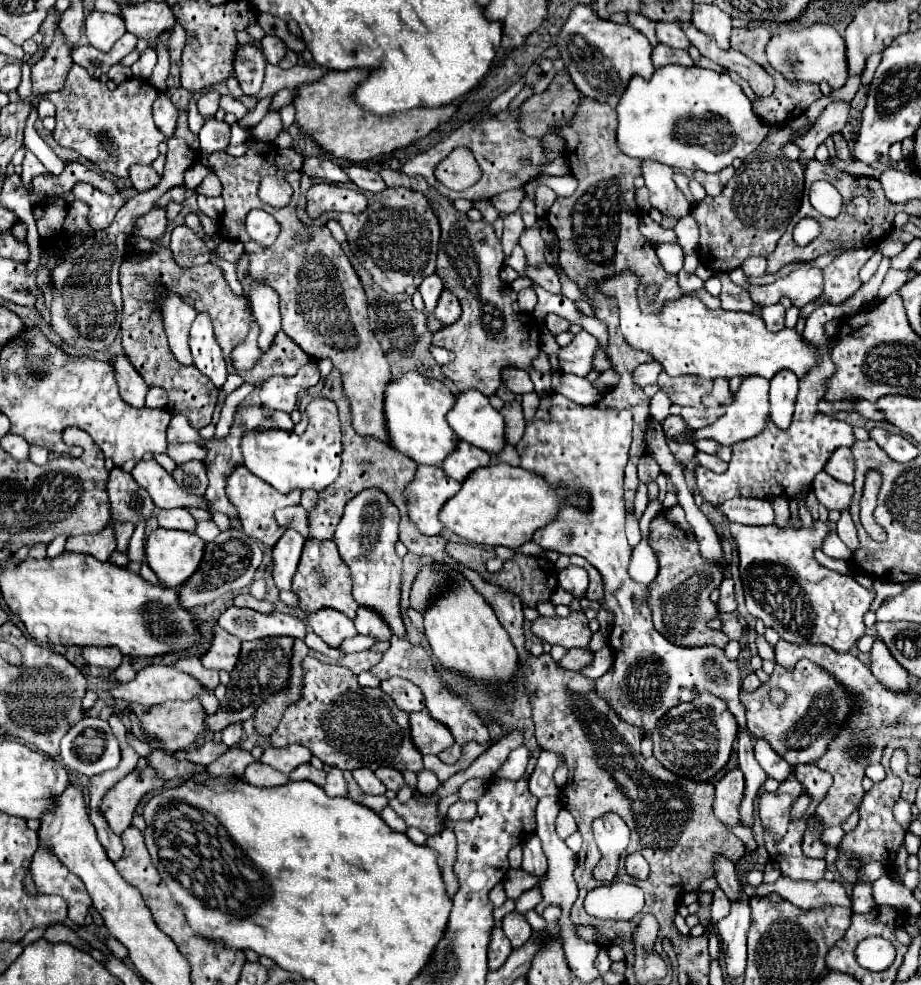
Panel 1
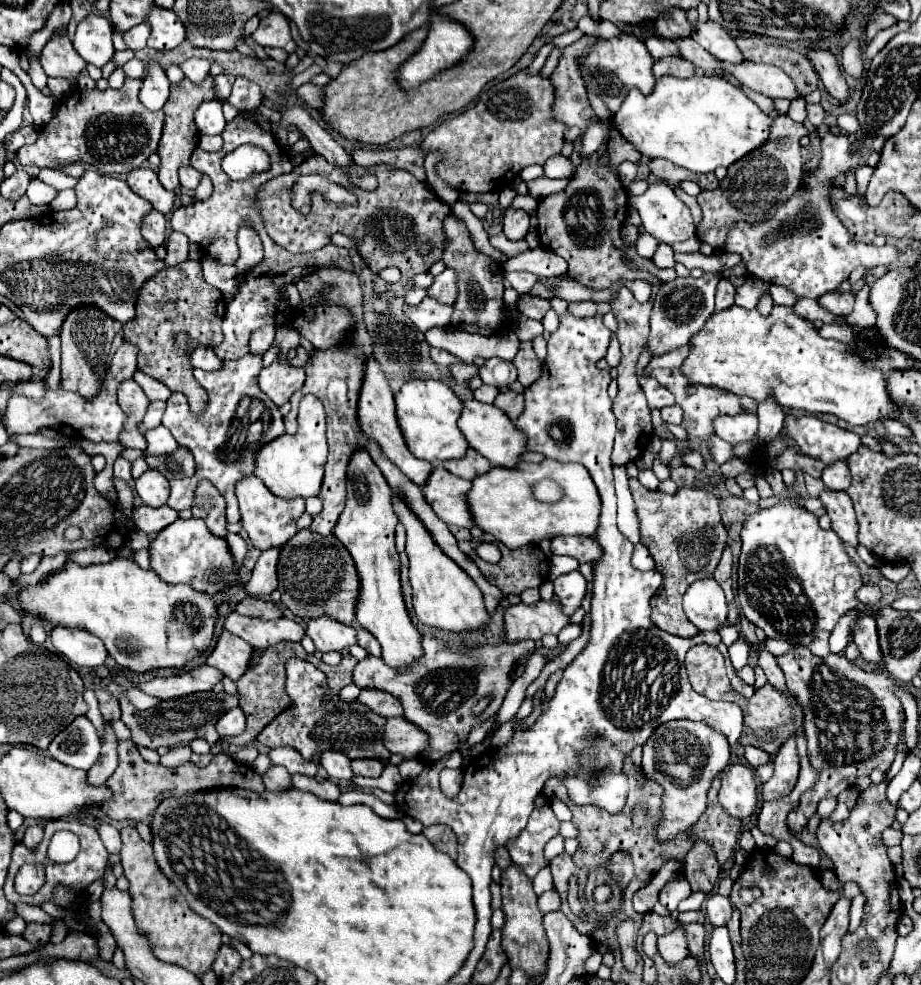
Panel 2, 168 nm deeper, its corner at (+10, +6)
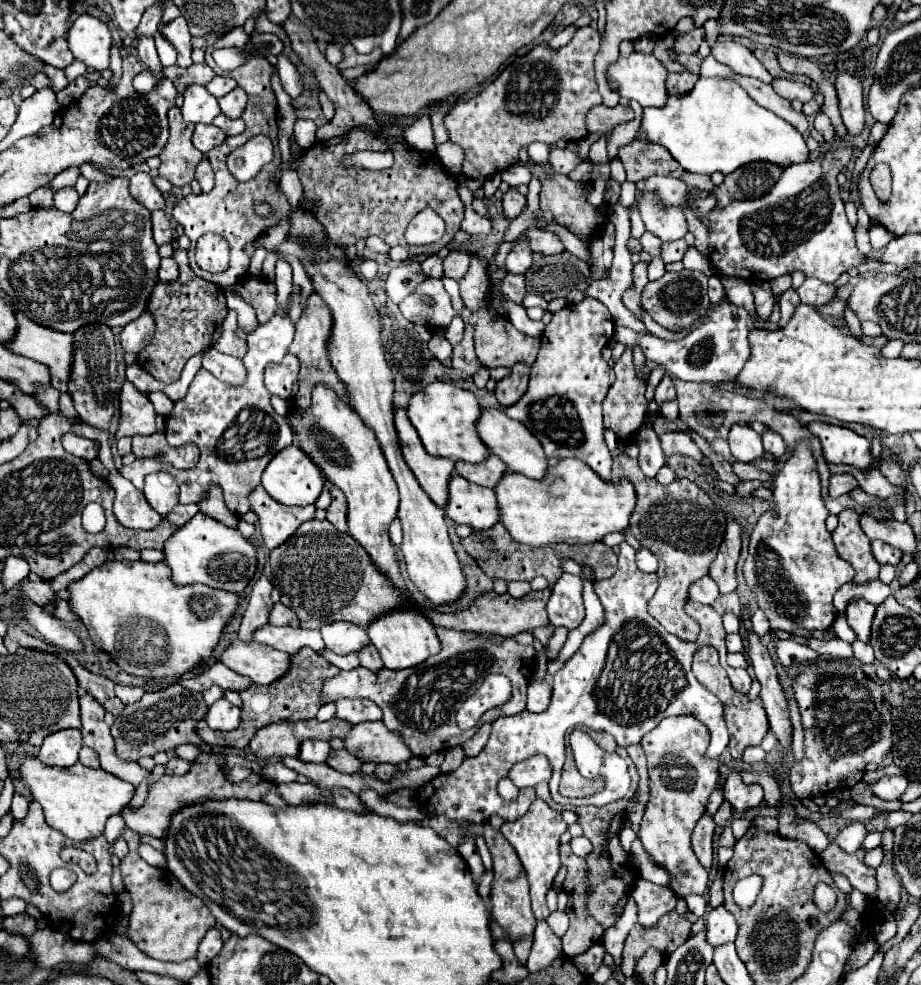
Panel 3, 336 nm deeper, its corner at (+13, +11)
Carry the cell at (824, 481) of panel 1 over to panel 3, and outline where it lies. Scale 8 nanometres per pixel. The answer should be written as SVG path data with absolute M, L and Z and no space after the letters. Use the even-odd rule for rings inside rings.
M844 509L838 515L838 527L832 531L832 539L840 557L856 569L852 583L866 583L878 579L880 563L874 559L870 551L870 539L866 537L866 533L862 533L858 521L860 515L854 509Z

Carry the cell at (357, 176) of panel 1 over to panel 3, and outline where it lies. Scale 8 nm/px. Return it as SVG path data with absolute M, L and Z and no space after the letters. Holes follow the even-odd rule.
M278 55L278 65L276 67L278 67L278 73L280 73L280 81L282 81L284 91L292 99L296 99L302 93L302 81L300 81L300 75L298 75L296 67L284 55Z

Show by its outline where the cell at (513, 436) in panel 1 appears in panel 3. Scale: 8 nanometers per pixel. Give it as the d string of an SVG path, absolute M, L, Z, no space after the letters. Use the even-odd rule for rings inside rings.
M520 363L520 365L514 365L514 367L512 367L512 373L510 373L506 379L498 381L494 395L496 395L498 403L500 403L504 409L510 407L510 405L514 405L514 403L526 393L528 375L530 375L530 367L526 367L526 365Z

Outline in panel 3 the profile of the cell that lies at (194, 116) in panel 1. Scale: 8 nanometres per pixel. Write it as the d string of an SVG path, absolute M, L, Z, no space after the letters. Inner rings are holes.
M156 33L154 35L154 41L156 41L156 49L158 49L158 55L160 55L160 61L164 67L170 67L176 63L176 49L160 35Z

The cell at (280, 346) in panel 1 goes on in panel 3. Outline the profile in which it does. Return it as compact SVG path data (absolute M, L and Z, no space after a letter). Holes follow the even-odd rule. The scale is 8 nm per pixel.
M176 249L174 255L180 267L180 277L172 283L158 281L154 285L154 293L150 295L146 309L154 317L156 333L136 359L142 369L162 383L176 381L192 355L208 349L210 343L216 343L222 333L222 321L228 313L222 287L194 275L194 271L188 267L188 255L184 249Z

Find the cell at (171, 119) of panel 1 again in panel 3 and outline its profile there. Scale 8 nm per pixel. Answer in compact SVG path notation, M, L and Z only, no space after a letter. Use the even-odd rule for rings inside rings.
M140 37L138 39L138 45L136 45L136 51L138 51L138 59L146 65L146 69L154 75L156 79L156 87L166 79L164 73L162 73L162 63L158 59L158 53L156 53L156 45L154 45L154 39L152 37Z

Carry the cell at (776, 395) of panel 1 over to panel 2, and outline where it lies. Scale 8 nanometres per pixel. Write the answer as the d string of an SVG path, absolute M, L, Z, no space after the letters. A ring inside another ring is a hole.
M761 402L757 408L757 416L759 416L759 432L757 432L757 440L761 444L769 444L777 438L777 434L783 428L783 410L781 406L773 406L773 402Z

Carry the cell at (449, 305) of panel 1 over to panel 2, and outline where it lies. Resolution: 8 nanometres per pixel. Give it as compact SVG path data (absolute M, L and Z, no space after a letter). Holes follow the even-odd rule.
M445 268L439 276L435 276L435 282L429 286L429 296L437 298L439 302L453 304L457 300L457 272L451 268Z

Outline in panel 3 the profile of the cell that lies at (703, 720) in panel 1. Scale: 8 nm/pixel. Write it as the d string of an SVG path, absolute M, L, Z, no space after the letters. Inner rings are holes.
M666 717L642 739L640 745L648 761L650 801L646 803L638 837L654 863L670 871L670 887L678 897L690 893L704 895L708 887L708 871L698 863L690 847L690 835L698 819L704 815L708 799L720 777L720 759L706 757L710 733L696 717Z

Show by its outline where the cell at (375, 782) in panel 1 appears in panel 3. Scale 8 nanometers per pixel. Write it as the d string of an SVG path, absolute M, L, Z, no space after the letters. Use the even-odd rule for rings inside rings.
M306 739L300 745L300 759L302 761L310 761L310 763L326 763L326 757L330 757L332 747L326 741L318 741L318 739Z

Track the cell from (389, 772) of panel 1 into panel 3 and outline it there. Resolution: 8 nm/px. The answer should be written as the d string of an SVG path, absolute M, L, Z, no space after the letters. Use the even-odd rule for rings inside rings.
M340 749L340 751L334 751L328 761L326 761L330 767L334 767L336 771L340 773L358 773L360 767L362 767L362 761L358 761L358 757L354 757L350 751L346 749Z

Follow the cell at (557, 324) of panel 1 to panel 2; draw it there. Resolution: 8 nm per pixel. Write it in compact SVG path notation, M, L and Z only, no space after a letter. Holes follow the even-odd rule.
M521 294L517 300L517 310L527 318L535 318L535 320L541 320L543 314L549 310L549 306L551 306L549 300L543 300L531 294Z

